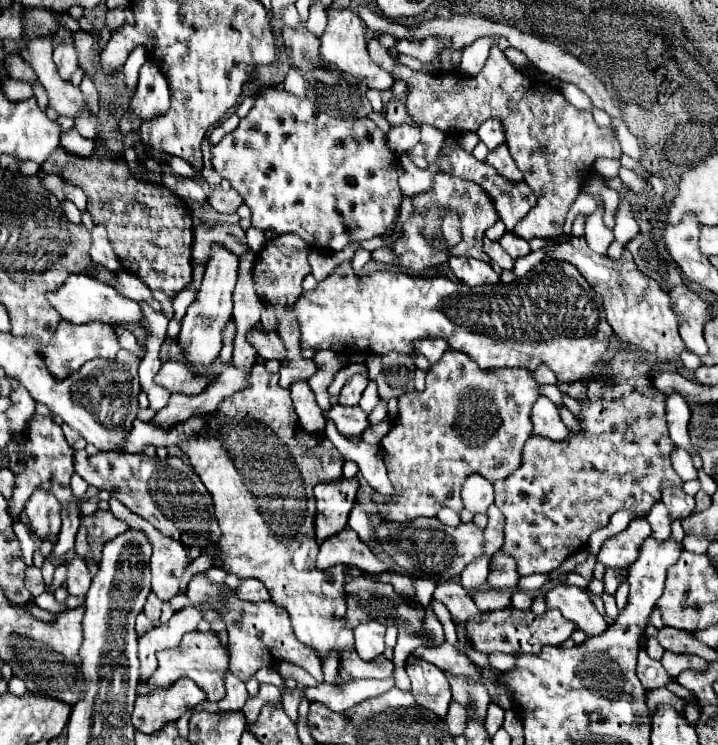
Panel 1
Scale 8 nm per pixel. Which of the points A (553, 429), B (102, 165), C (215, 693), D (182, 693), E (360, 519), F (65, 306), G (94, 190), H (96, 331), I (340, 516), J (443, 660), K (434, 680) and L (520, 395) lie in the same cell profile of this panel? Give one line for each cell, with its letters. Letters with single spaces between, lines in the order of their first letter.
A
B G
C
D
E
F
H
I
J
K
L

